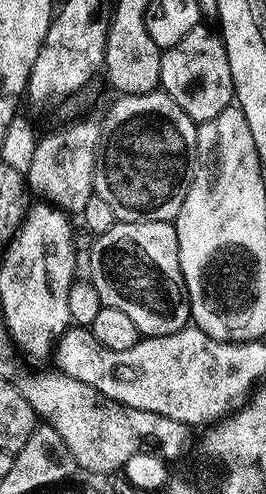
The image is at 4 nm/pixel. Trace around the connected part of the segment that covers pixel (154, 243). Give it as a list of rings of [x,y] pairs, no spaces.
[[[118,221],[111,227],[111,231],[98,233],[92,240],[87,277],[93,282],[95,291],[99,291],[102,306],[123,311],[131,319],[131,323],[135,323],[138,334],[145,337],[171,335],[190,324],[189,293],[185,290],[179,263],[177,227],[173,221]]]

